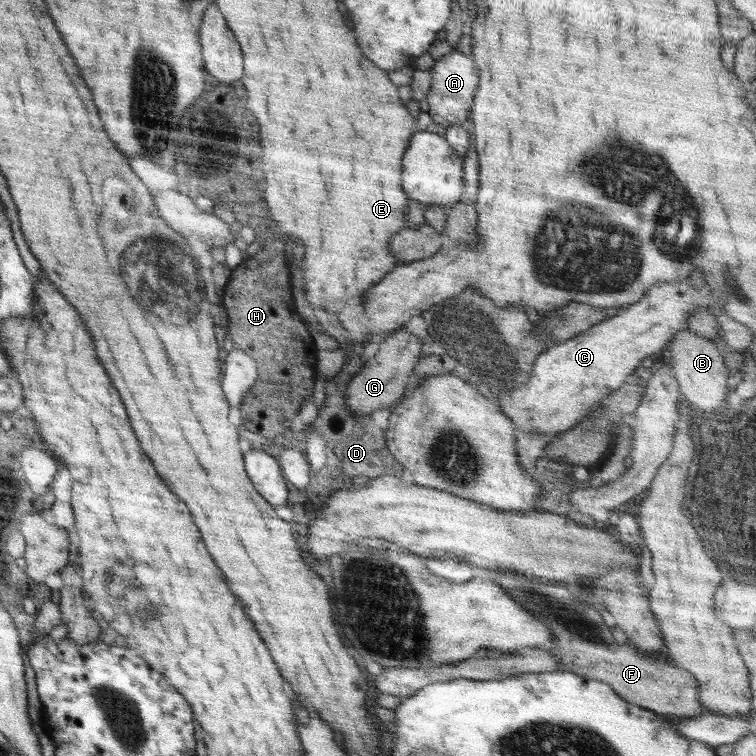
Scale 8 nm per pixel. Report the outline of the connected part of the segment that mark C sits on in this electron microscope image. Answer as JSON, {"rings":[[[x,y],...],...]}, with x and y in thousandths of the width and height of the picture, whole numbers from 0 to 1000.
{"rings":[[[913,368],[865,377],[852,388],[849,396],[831,406],[825,405],[823,409],[811,411],[802,423],[787,429],[780,437],[759,444],[758,448],[747,448],[746,452],[728,458],[722,466],[712,471],[696,508],[680,516],[659,519],[651,526],[661,536],[667,549],[680,557],[683,569],[688,567],[693,573],[717,573],[726,581],[733,574],[742,574],[765,561],[767,553],[778,548],[783,534],[788,537],[796,526],[803,526],[824,507],[831,505],[851,475],[860,470],[877,471],[884,455],[892,450],[892,442],[909,437],[907,426],[915,413],[934,410],[946,419],[952,417],[960,398],[944,394],[942,386],[943,381],[937,376],[921,381]]]}

